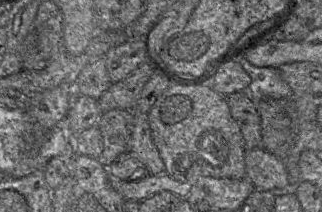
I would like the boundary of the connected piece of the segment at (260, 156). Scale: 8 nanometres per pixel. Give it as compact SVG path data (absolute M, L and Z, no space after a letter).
M262 147L246 150L245 166L246 177L256 190L293 188L285 160L277 158Z

